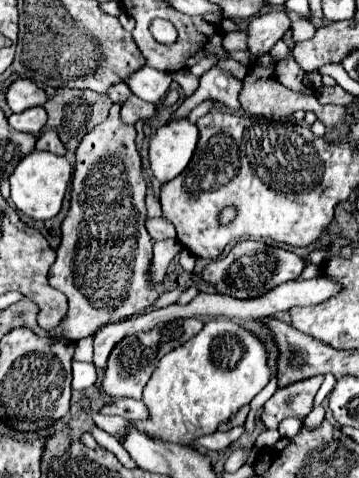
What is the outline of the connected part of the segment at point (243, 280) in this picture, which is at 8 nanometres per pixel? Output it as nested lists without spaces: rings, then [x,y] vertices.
[[[243,241],[243,243],[233,245],[233,249],[223,259],[209,263],[203,269],[201,277],[207,283],[215,285],[219,293],[233,295],[239,299],[249,299],[249,297],[259,297],[265,291],[269,291],[285,281],[293,281],[295,277],[301,275],[303,267],[305,267],[305,261],[291,251],[271,247],[267,243],[249,243],[249,241],[245,243]]]

